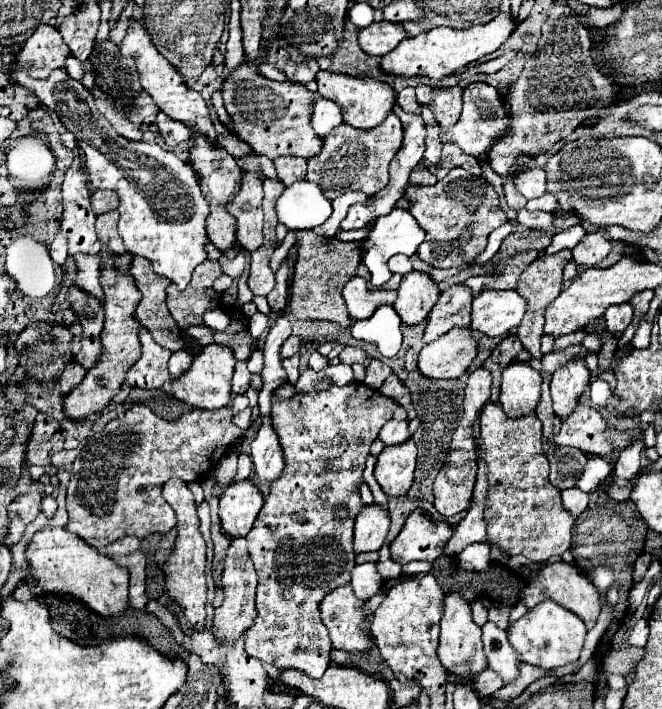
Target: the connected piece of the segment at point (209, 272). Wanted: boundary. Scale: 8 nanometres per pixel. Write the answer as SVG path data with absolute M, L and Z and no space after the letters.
M204 260L192 276L192 282L184 292L178 292L174 284L166 288L166 306L176 324L186 330L192 324L202 324L202 314L212 308L222 308L220 294L212 290L212 282L222 276L220 264Z

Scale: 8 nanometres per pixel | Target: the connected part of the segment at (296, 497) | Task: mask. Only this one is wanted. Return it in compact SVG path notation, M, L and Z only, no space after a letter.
M362 382L332 386L318 394L294 394L292 398L272 396L272 422L286 458L286 472L272 484L266 504L262 506L254 528L248 532L248 552L258 572L256 620L246 630L246 654L264 660L276 668L296 668L310 678L320 678L330 666L330 638L320 620L318 604L326 592L350 582L354 564L354 520L362 510L360 484L370 444L378 438L380 428L394 416L400 404Z

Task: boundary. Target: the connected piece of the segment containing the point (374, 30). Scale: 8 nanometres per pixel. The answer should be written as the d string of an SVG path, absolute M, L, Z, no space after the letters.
M386 20L372 22L370 26L358 30L360 48L372 56L384 56L392 52L404 38L406 38L406 32L402 24L386 22Z

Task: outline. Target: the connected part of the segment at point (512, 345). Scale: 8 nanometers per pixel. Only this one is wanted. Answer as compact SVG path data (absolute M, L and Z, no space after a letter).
M506 336L490 354L490 358L484 362L484 368L492 372L494 382L492 382L492 402L498 402L498 392L500 392L500 376L502 370L516 358L516 354L522 350L522 344L516 336Z

